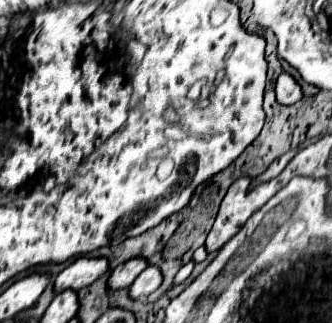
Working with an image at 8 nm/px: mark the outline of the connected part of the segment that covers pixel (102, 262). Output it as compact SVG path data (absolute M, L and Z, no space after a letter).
M80 257L54 279L54 293L62 293L66 289L80 291L82 287L88 287L90 283L94 283L102 273L108 273L106 259Z

